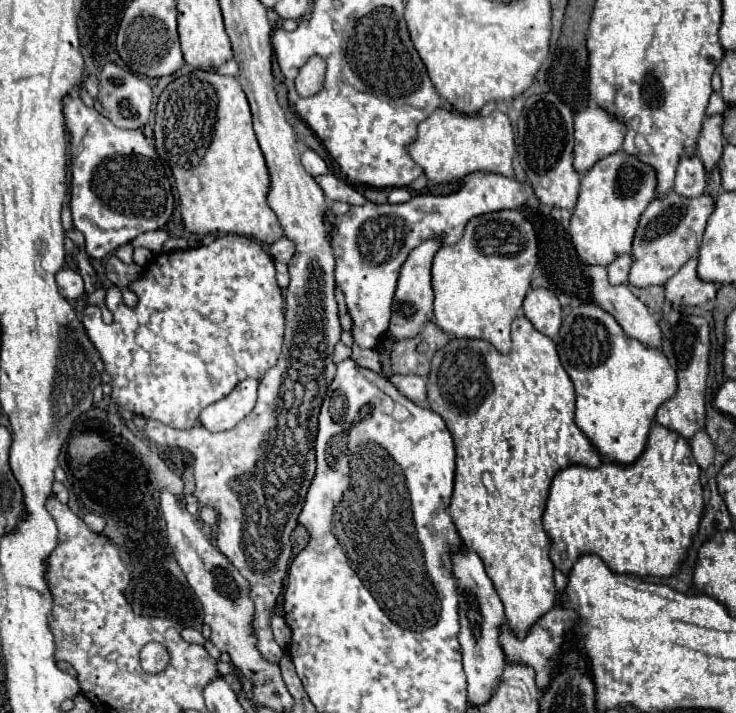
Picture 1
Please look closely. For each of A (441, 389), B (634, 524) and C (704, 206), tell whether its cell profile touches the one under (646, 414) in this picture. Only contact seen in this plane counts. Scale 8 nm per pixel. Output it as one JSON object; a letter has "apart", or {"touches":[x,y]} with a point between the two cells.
{"A":{"touches":[574,402]},"B":{"touches":[638,457]},"C":"apart"}

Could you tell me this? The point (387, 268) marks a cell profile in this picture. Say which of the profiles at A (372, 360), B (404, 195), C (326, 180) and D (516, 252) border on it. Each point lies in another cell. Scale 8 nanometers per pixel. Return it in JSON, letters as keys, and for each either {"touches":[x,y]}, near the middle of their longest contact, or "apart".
{"A":{"touches":[364,348]},"B":{"touches":[401,203]},"C":{"touches":[358,204]},"D":{"touches":[474,217]}}

